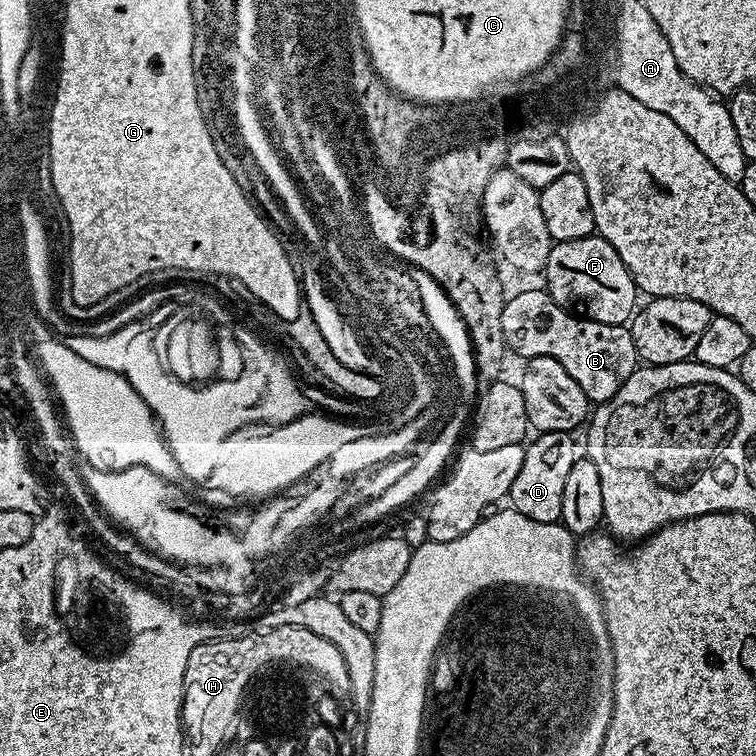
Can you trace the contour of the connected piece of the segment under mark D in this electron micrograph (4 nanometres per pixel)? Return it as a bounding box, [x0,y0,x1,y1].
[510,432,578,524]

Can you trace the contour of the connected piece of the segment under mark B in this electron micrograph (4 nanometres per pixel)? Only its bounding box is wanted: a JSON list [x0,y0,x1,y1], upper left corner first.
[502,288,638,402]

